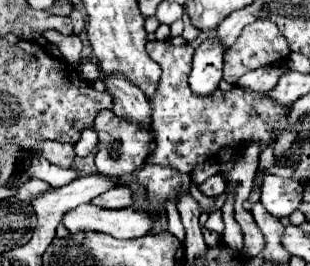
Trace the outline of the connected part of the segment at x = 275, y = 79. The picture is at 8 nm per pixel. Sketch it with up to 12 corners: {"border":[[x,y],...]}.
{"border":[[269,65],[245,73],[239,87],[269,93],[289,67]]}

